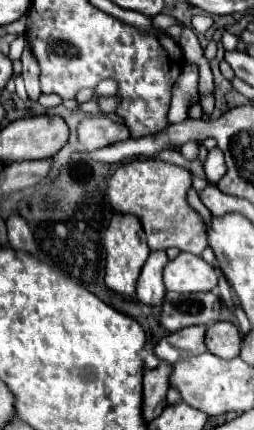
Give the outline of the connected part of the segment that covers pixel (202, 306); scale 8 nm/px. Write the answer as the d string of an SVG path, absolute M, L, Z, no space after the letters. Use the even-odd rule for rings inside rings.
M166 292L164 302L160 306L160 326L170 332L176 332L186 326L202 324L210 326L218 320L220 302L216 312L216 294L214 292L198 292L198 294L178 294Z

